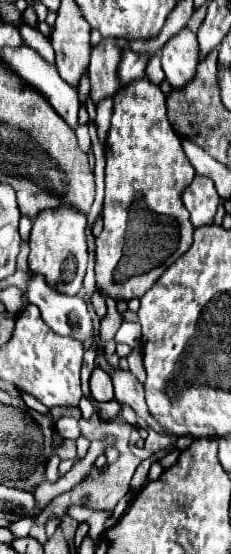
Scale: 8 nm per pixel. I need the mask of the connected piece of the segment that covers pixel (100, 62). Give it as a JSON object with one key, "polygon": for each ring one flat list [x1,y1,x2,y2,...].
{"polygon":[[103,38,91,52,89,64,89,82,91,82,91,100,97,106,105,98,113,98,121,88,119,82,119,62,123,50,113,38]]}

